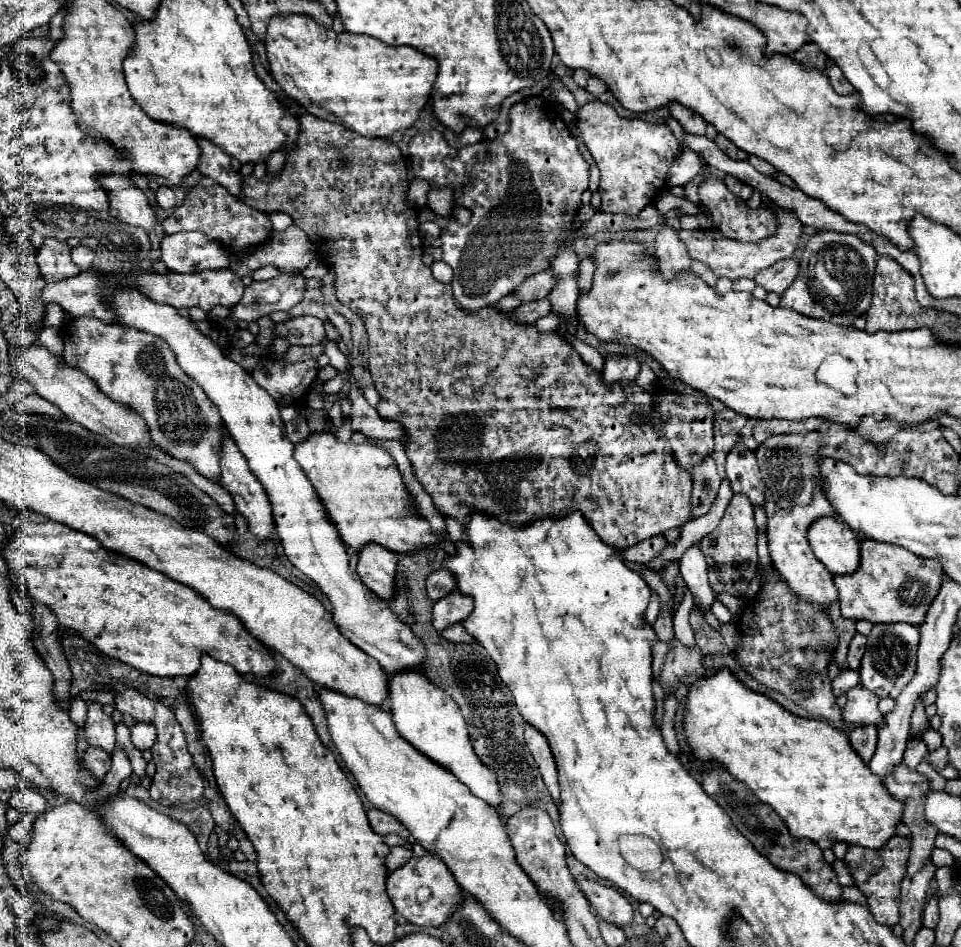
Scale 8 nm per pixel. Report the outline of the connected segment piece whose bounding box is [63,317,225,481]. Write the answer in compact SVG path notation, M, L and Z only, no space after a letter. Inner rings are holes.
M75 317L63 327L63 343L65 363L83 371L115 403L135 409L145 419L151 441L165 455L187 461L199 475L219 481L221 443L225 437L219 409L177 365L175 353L161 337L119 323L107 325L93 317Z

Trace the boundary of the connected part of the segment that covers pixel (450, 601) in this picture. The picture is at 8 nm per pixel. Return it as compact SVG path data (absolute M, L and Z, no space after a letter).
M459 591L449 593L447 597L439 599L433 607L433 627L437 631L443 631L445 627L453 623L461 623L471 615L473 601L467 595L461 595Z

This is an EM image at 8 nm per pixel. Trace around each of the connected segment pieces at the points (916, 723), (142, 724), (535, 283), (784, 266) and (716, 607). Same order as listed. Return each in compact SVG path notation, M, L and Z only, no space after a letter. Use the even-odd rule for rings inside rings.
M917 701L915 705L915 713L911 717L911 737L921 737L927 729L929 729L929 719L925 715L925 709L923 709L923 701Z
M133 721L131 725L131 741L139 751L147 751L153 747L157 737L157 731L151 723L147 721Z
M545 269L545 271L529 277L519 287L517 295L523 299L523 303L527 303L527 301L535 301L535 299L547 297L547 293L551 293L553 287L555 287L555 275L551 273L551 269Z
M787 259L763 269L759 277L755 277L755 283L763 287L767 293L781 295L793 283L797 273L799 273L799 263L795 259Z
M717 599L713 602L711 612L721 623L729 623L733 619L730 611Z

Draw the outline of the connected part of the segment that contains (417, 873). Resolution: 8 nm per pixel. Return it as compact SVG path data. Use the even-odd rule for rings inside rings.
M427 853L421 859L413 857L403 867L389 873L387 893L389 893L389 899L391 899L393 907L397 909L397 913L403 915L409 923L421 925L421 927L429 927L429 925L431 927L441 927L441 925L445 925L449 921L449 917L453 917L455 909L459 909L459 905L463 903L461 887L453 879L447 865L439 857L435 857L433 853ZM421 889L427 889L425 897L419 895Z

